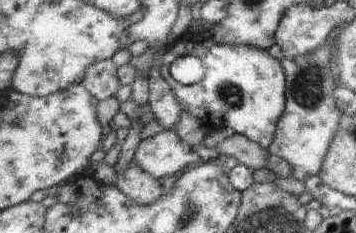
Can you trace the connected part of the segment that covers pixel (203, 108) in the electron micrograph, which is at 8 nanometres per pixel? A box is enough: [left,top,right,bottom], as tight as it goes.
[160,33,288,149]

